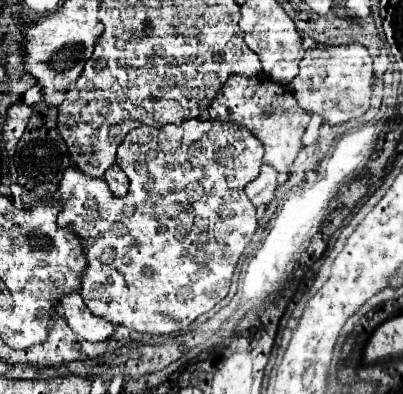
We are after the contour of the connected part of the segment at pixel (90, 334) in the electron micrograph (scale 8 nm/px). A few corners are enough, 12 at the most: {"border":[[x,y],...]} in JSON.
{"border":[[80,294],[58,302],[66,324],[88,342],[104,342],[114,326],[88,312]]}

